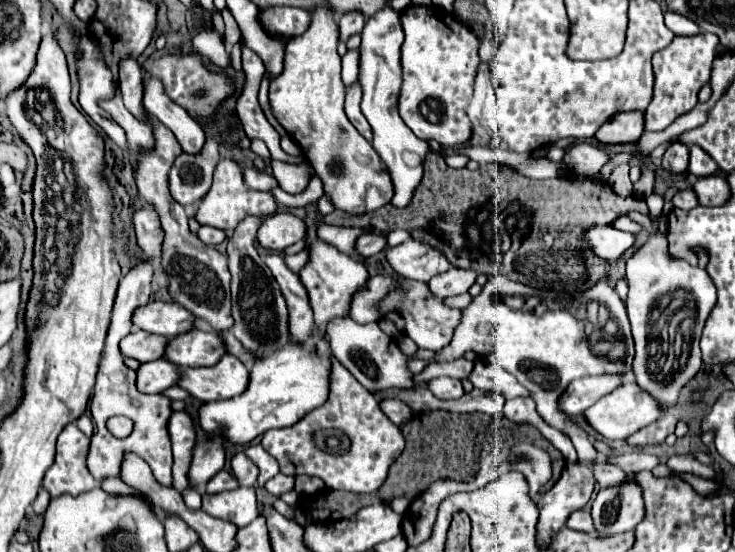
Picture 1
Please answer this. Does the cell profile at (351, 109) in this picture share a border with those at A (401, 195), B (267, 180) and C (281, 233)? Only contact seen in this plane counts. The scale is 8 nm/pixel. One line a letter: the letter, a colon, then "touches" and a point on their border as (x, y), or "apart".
A: touches (363, 113)
B: apart
C: apart

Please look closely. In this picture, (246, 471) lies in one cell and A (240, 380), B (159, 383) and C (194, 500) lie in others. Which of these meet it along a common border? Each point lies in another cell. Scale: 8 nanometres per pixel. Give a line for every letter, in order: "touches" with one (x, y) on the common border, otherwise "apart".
A: apart
B: apart
C: apart

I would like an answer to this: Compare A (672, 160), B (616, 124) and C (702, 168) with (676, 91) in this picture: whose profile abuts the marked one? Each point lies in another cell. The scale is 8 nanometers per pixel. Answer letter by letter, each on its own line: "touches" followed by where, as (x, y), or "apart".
A: apart
B: touches (643, 121)
C: apart

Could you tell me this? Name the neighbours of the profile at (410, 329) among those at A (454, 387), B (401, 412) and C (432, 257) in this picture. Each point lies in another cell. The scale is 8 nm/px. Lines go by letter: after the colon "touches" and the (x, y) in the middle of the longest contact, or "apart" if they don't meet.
A: apart
B: apart
C: touches (413, 279)

